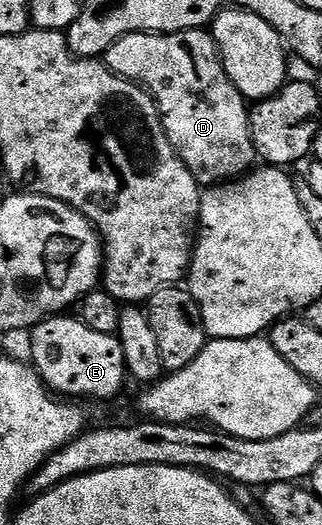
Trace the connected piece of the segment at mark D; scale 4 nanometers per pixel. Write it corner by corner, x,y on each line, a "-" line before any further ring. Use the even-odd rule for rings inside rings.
211,32
131,33
119,37
102,60
111,73
147,89
160,113
164,134
201,186
227,183
257,164
248,123
249,102
226,75

